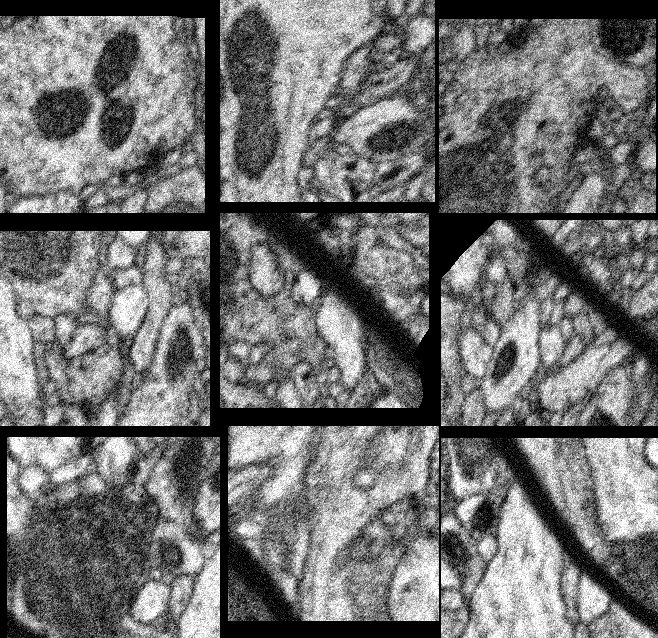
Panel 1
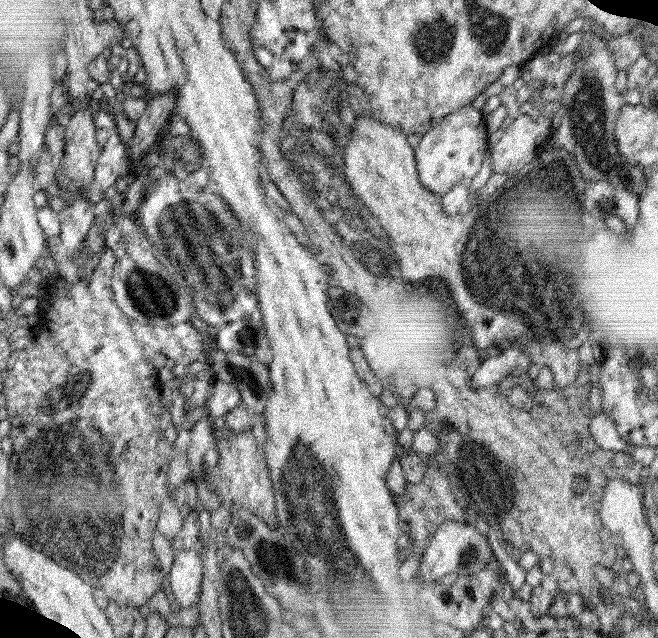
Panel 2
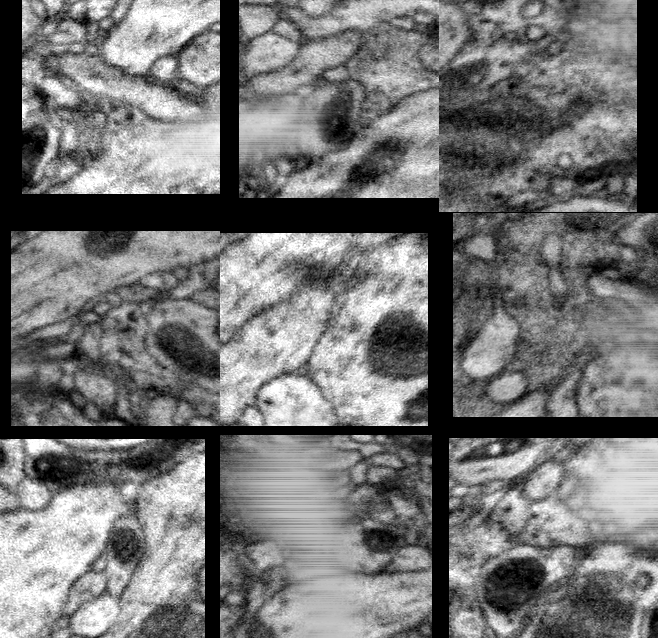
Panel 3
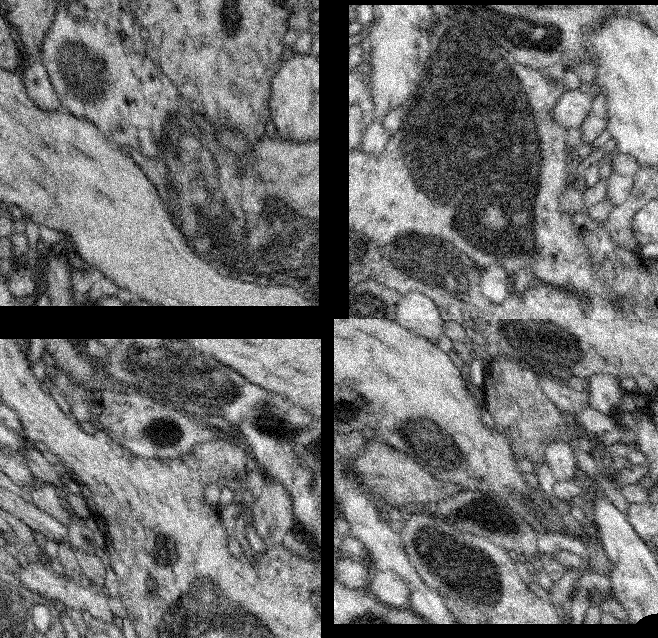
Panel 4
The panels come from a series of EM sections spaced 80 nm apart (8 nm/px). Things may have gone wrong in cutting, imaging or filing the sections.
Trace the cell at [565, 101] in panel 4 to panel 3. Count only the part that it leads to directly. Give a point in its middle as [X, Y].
[267, 554]

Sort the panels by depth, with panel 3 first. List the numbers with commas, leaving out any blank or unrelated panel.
3, 1, 2, 4

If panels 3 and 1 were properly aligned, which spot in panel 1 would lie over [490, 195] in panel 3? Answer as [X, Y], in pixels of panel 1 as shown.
[80, 240]

